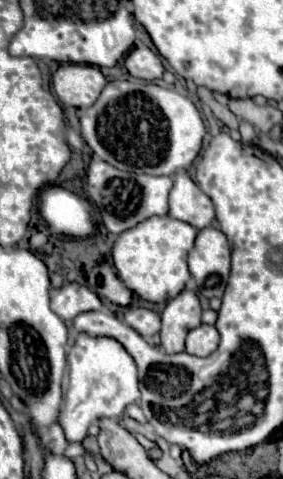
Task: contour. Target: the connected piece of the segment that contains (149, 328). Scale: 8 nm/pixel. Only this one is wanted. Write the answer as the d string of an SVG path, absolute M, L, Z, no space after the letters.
M129 308L125 312L125 322L145 338L161 330L161 316L149 308Z

